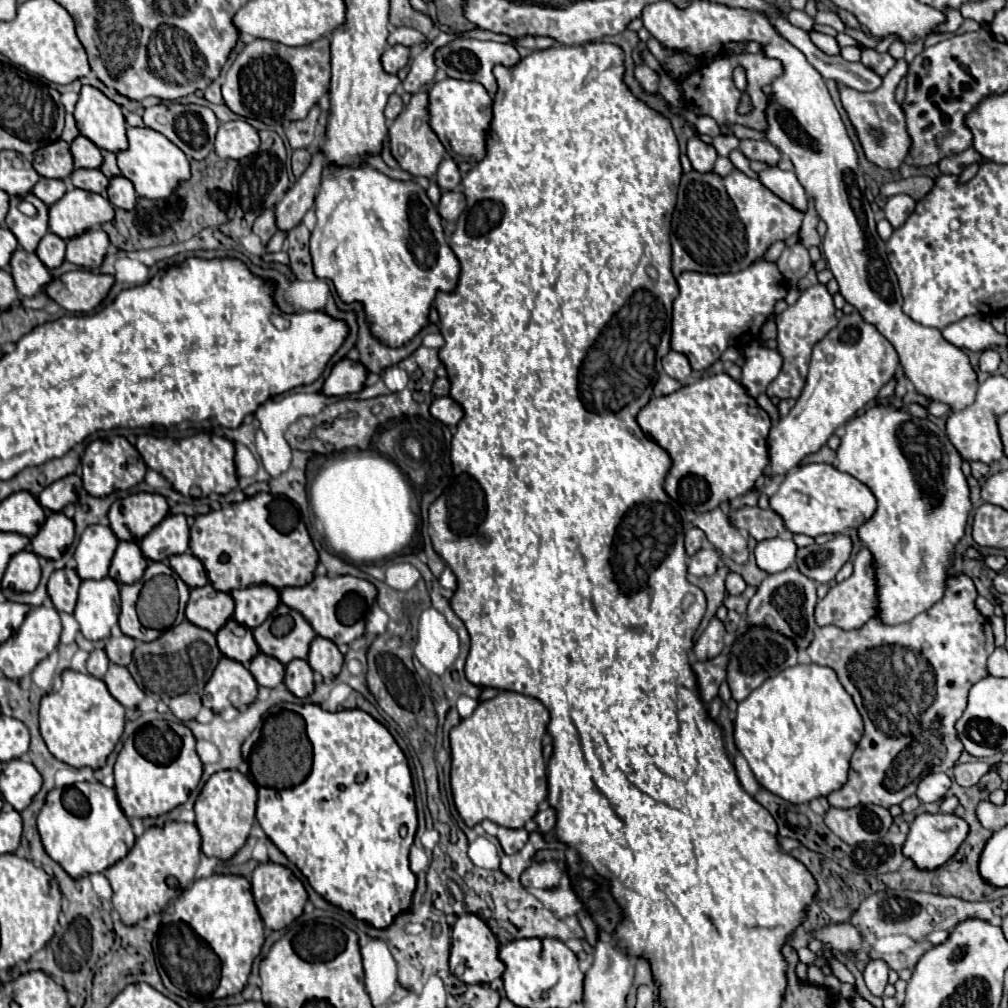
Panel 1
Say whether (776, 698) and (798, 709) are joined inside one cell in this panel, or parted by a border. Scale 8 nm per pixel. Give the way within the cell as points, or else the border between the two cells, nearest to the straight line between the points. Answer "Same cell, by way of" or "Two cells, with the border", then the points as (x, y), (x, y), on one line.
Same cell, by way of (788, 698)

